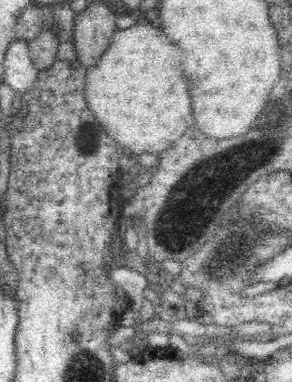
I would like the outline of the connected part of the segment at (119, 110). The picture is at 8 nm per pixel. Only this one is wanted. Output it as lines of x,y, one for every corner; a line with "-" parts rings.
139,22
129,28
117,29
108,50
101,54
95,66
86,69
84,97
97,122
126,153
143,154
151,152
160,154
183,136
187,126
193,124
191,118
191,96
183,80
183,52
179,46
163,34
164,30
157,24

